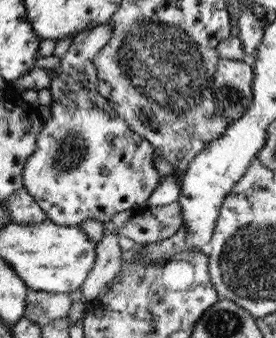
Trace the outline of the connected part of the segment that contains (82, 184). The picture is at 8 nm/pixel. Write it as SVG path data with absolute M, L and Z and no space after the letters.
M111 20L87 28L73 38L63 58L58 76L48 88L52 94L51 118L43 123L37 135L37 148L23 167L23 188L47 213L49 221L59 226L77 227L91 218L100 223L130 208L144 205L160 182L153 163L153 145L136 133L97 91L98 77L94 58L113 35Z

